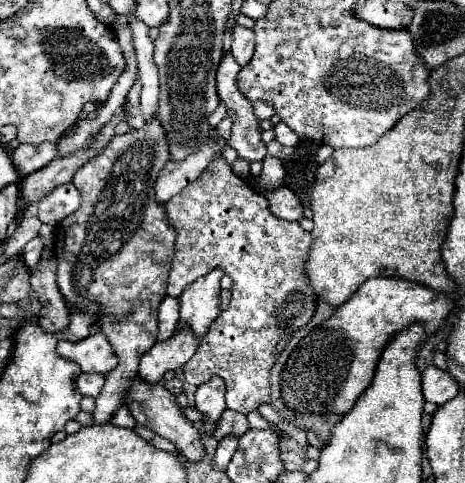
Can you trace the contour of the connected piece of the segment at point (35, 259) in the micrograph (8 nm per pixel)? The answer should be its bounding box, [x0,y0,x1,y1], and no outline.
[22,237,42,271]

